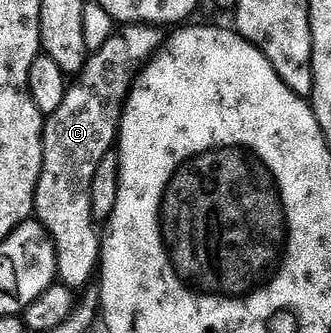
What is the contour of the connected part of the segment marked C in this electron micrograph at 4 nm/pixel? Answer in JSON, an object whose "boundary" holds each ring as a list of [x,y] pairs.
{"boundary":[[[125,24],[120,27],[105,44],[97,51],[90,53],[82,68],[77,82],[68,87],[63,104],[48,115],[45,124],[45,139],[43,140],[43,168],[37,181],[37,195],[33,201],[36,221],[49,231],[53,246],[57,250],[57,278],[70,288],[85,286],[94,281],[95,271],[99,266],[101,256],[101,238],[98,227],[93,221],[91,212],[91,196],[89,189],[95,176],[95,168],[114,149],[121,112],[125,99],[129,97],[129,88],[141,63],[154,53],[154,31],[145,24]]]}

